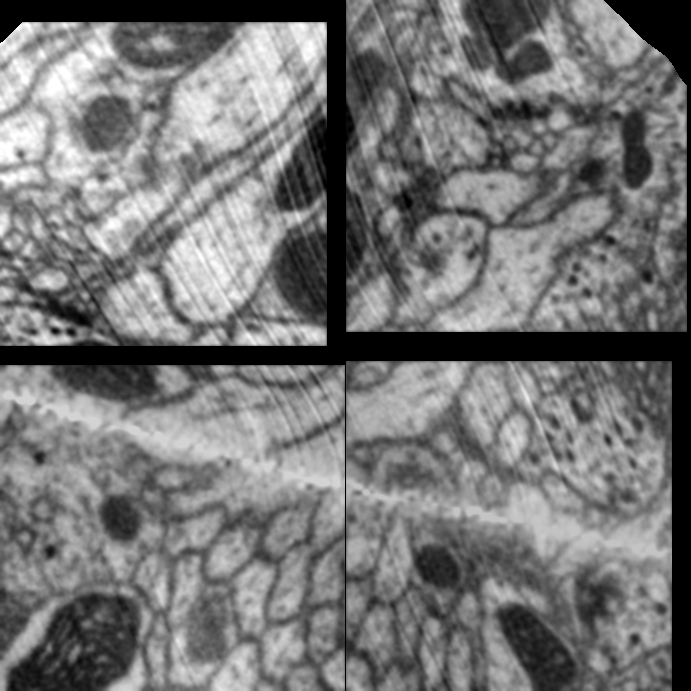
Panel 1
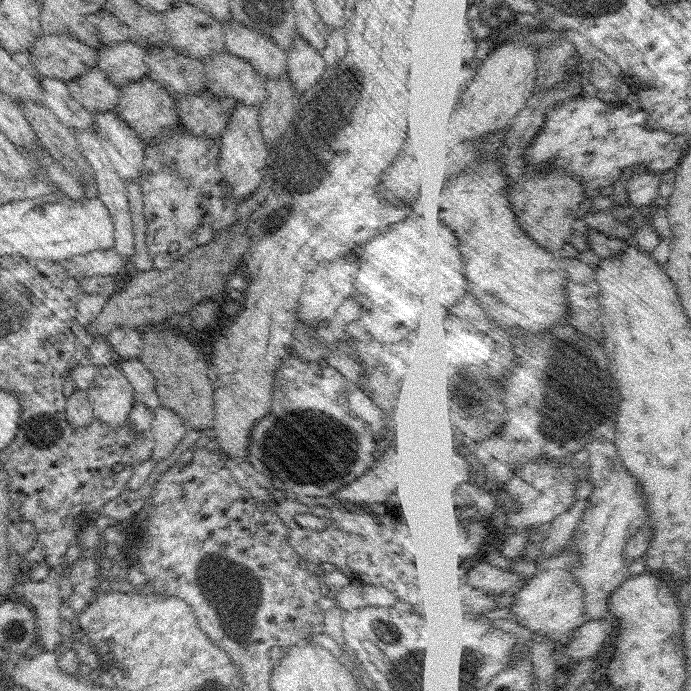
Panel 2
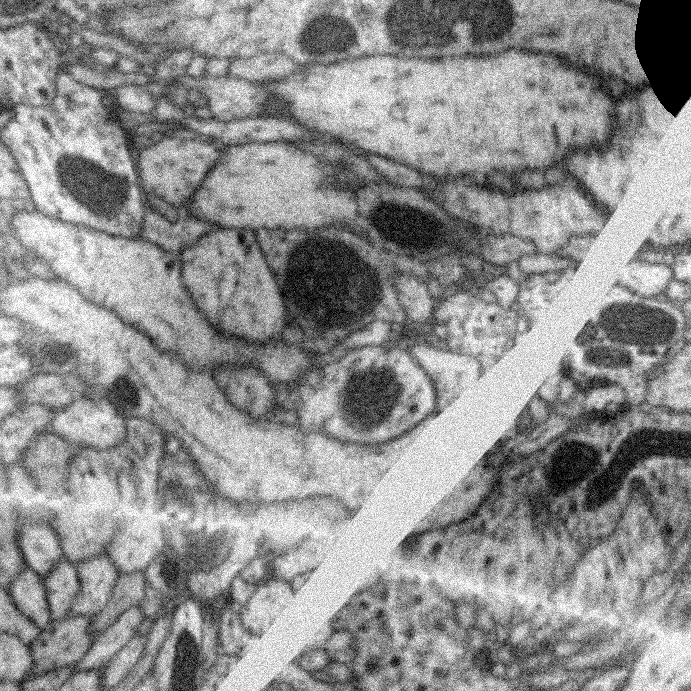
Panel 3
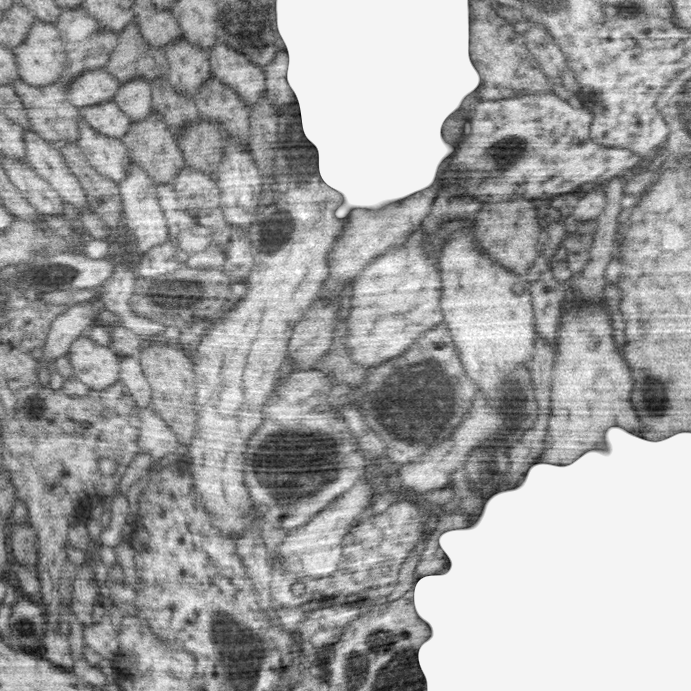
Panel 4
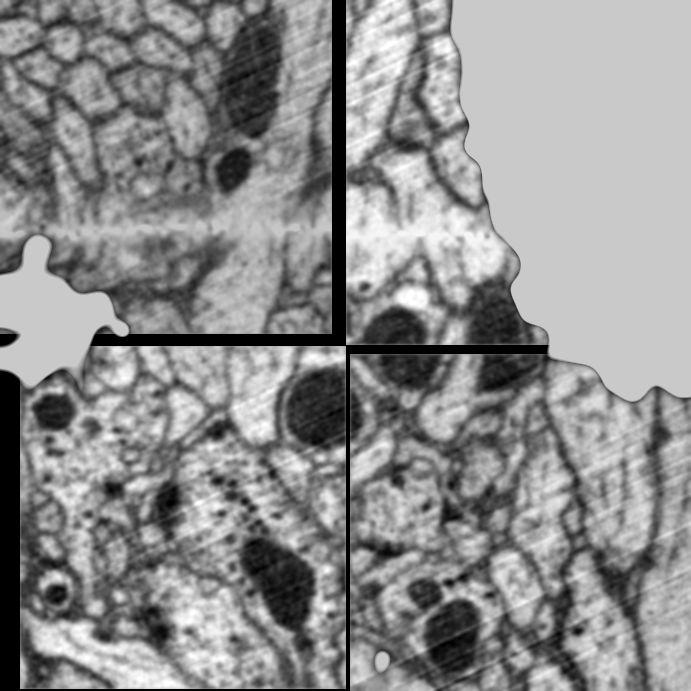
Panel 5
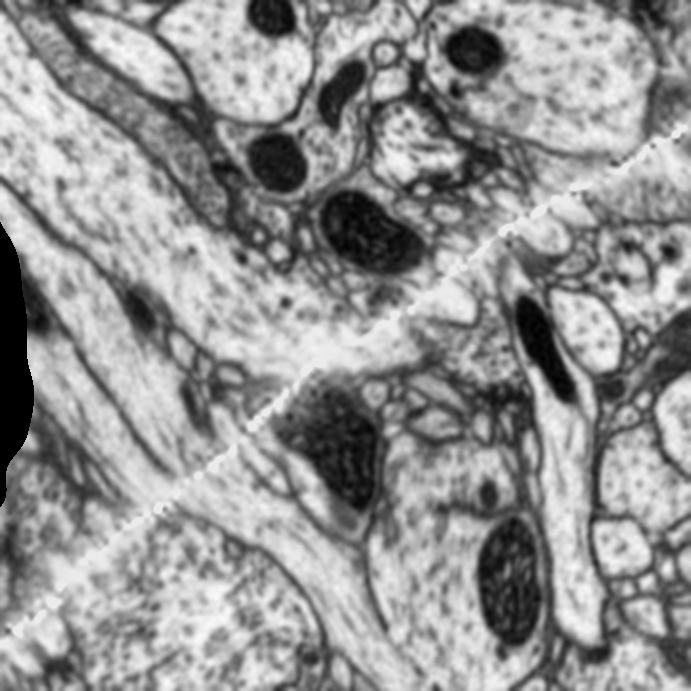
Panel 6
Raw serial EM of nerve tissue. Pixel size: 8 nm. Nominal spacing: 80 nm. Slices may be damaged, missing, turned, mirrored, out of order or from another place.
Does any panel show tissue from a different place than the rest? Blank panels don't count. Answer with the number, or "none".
6

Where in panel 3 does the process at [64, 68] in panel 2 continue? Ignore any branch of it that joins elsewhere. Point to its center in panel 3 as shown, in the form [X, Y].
[29, 595]

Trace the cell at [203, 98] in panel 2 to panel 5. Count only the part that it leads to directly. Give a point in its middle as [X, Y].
[140, 85]

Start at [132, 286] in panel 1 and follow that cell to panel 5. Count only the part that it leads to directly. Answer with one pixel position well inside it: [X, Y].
[460, 159]

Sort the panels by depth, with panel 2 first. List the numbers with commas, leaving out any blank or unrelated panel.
2, 5, 4, 3, 1

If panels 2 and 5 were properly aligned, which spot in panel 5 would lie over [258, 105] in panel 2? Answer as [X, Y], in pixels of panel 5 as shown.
[183, 59]

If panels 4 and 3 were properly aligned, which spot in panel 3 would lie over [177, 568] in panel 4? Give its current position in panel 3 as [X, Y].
[498, 549]

